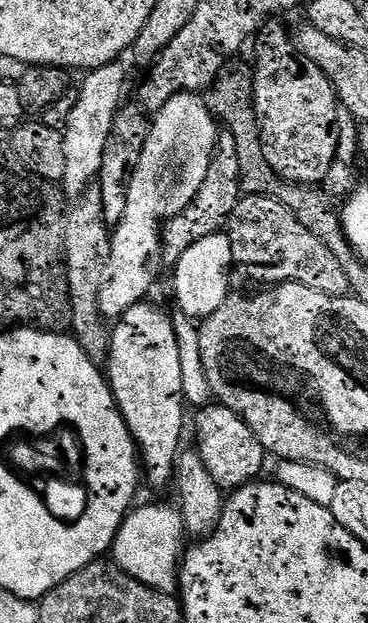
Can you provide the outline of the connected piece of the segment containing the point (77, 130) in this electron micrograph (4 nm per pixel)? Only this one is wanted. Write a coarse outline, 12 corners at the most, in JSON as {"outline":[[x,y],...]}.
{"outline":[[116,61],[86,72],[62,128],[61,187],[98,180],[131,71]]}

